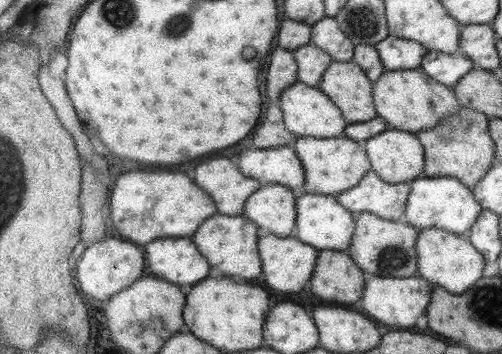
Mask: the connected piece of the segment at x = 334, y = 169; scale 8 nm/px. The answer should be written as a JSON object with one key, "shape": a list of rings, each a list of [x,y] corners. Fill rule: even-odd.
{"shape":[[[348,137],[297,138],[293,145],[305,174],[302,188],[306,193],[335,196],[342,191],[355,187],[359,180],[370,170],[370,163],[365,153],[365,140],[352,141]]]}

